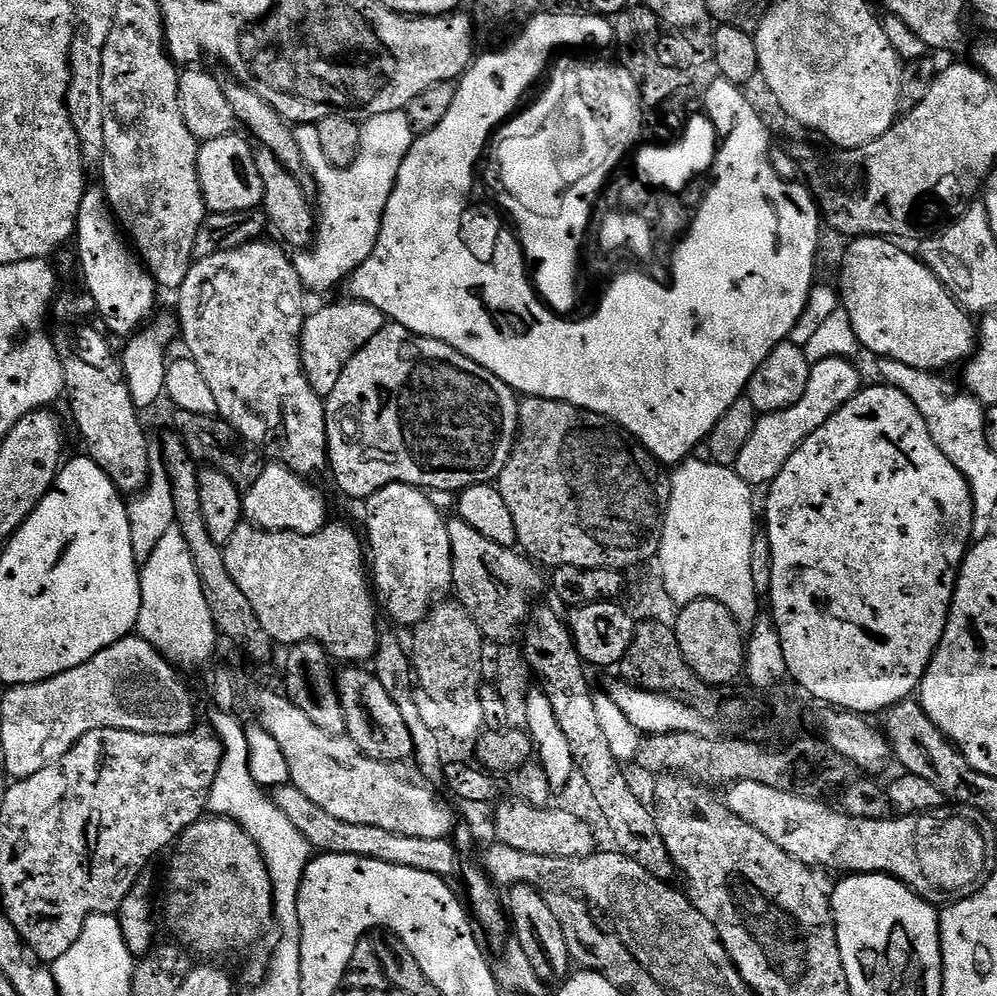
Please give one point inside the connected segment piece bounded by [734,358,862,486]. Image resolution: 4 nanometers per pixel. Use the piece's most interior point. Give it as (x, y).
(777, 435)

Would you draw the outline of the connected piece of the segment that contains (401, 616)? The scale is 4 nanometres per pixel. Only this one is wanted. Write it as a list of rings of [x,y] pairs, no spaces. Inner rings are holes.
[[[391,484],[378,490],[368,497],[363,508],[375,595],[394,623],[415,629],[443,597],[440,595],[452,586],[450,534],[445,513],[430,502],[425,489],[409,484]]]

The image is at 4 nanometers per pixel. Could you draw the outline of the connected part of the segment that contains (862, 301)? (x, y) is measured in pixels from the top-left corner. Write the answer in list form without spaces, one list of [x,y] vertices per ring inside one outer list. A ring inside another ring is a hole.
[[[857,236],[849,244],[852,245],[840,260],[838,288],[842,293],[842,307],[846,314],[850,314],[850,326],[854,326],[854,334],[858,334],[858,342],[865,353],[873,352],[873,357],[902,362],[923,372],[934,373],[951,364],[963,365],[971,357],[978,343],[977,325],[923,259],[903,252],[899,243],[882,236]]]

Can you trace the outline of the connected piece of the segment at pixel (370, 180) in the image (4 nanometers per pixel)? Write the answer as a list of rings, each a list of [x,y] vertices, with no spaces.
[[[407,111],[378,114],[374,118],[363,121],[360,130],[360,153],[355,162],[348,168],[336,168],[322,154],[322,142],[318,142],[318,130],[315,124],[301,124],[295,129],[298,150],[302,150],[305,169],[316,179],[316,188],[320,191],[320,208],[318,204],[318,227],[314,247],[311,250],[300,250],[295,253],[294,263],[298,270],[298,278],[309,293],[328,292],[336,283],[347,281],[378,243],[378,234],[382,226],[382,218],[386,210],[386,202],[390,202],[390,194],[396,185],[398,170],[412,149],[414,133],[410,126]]]

